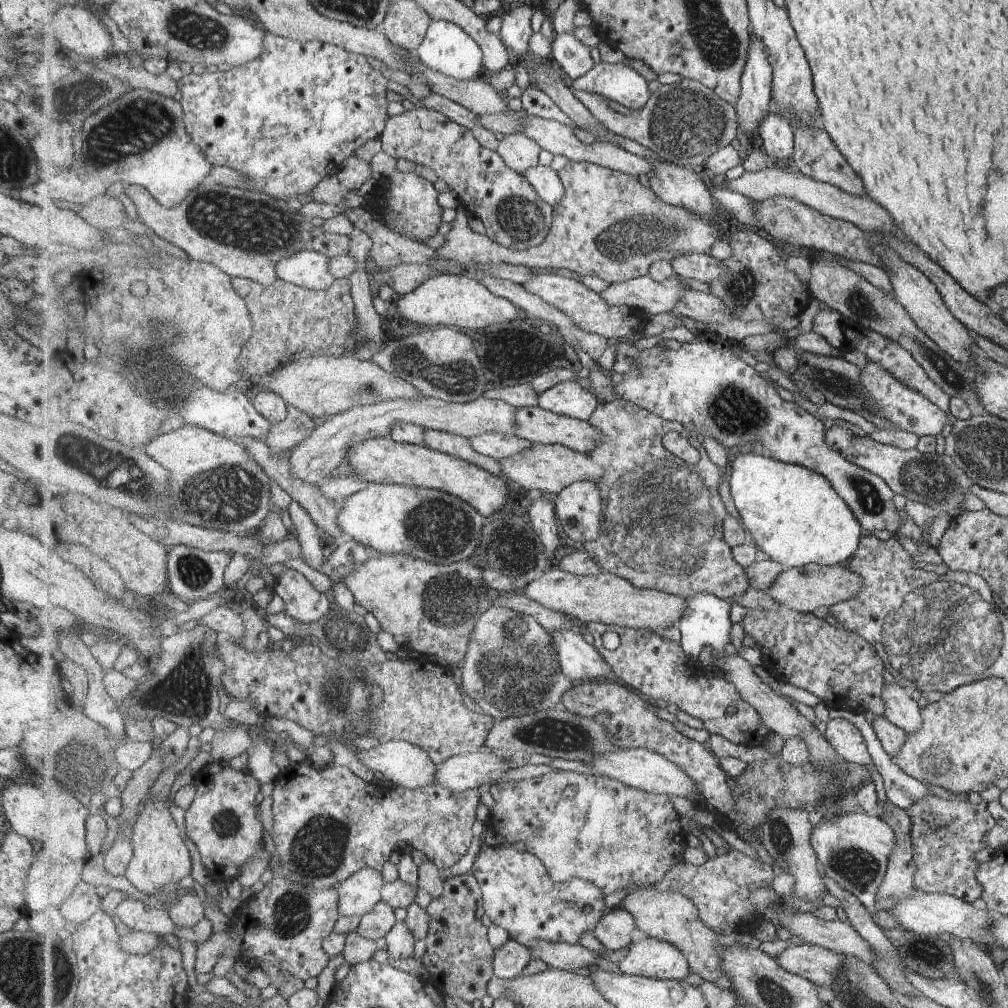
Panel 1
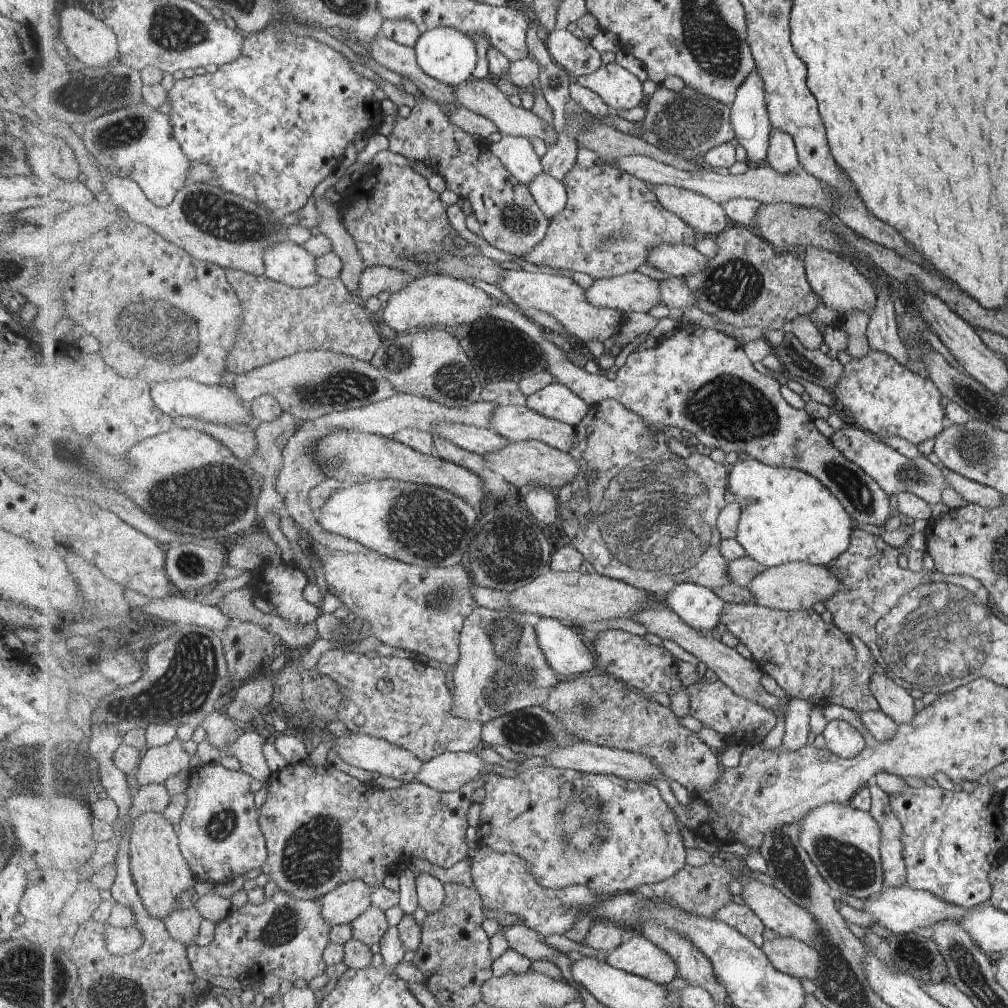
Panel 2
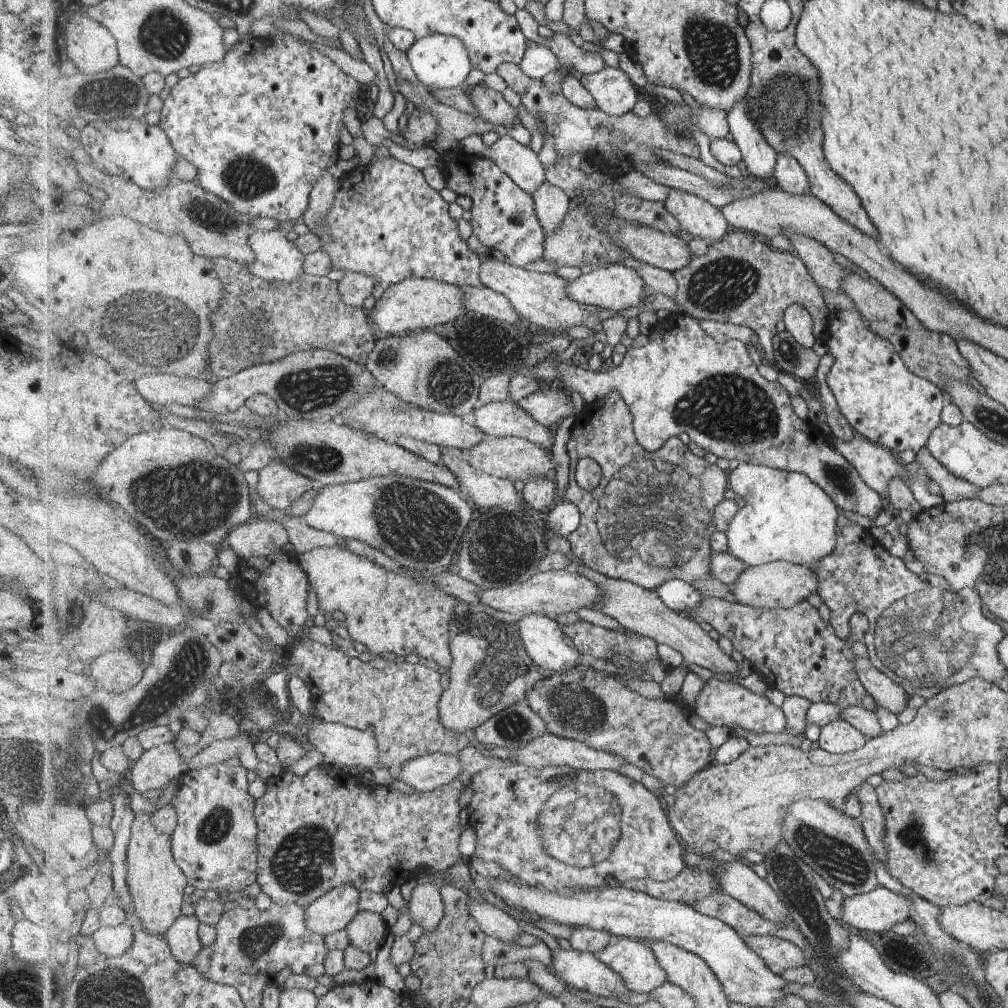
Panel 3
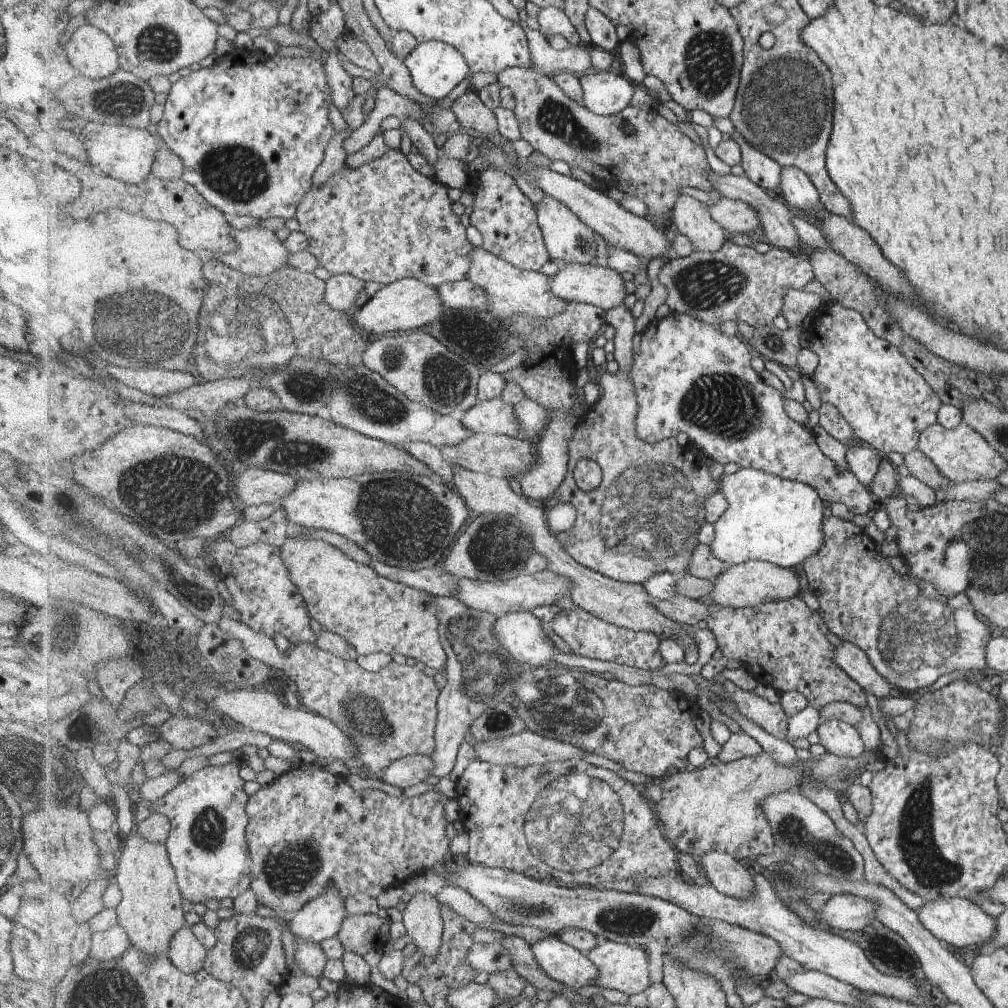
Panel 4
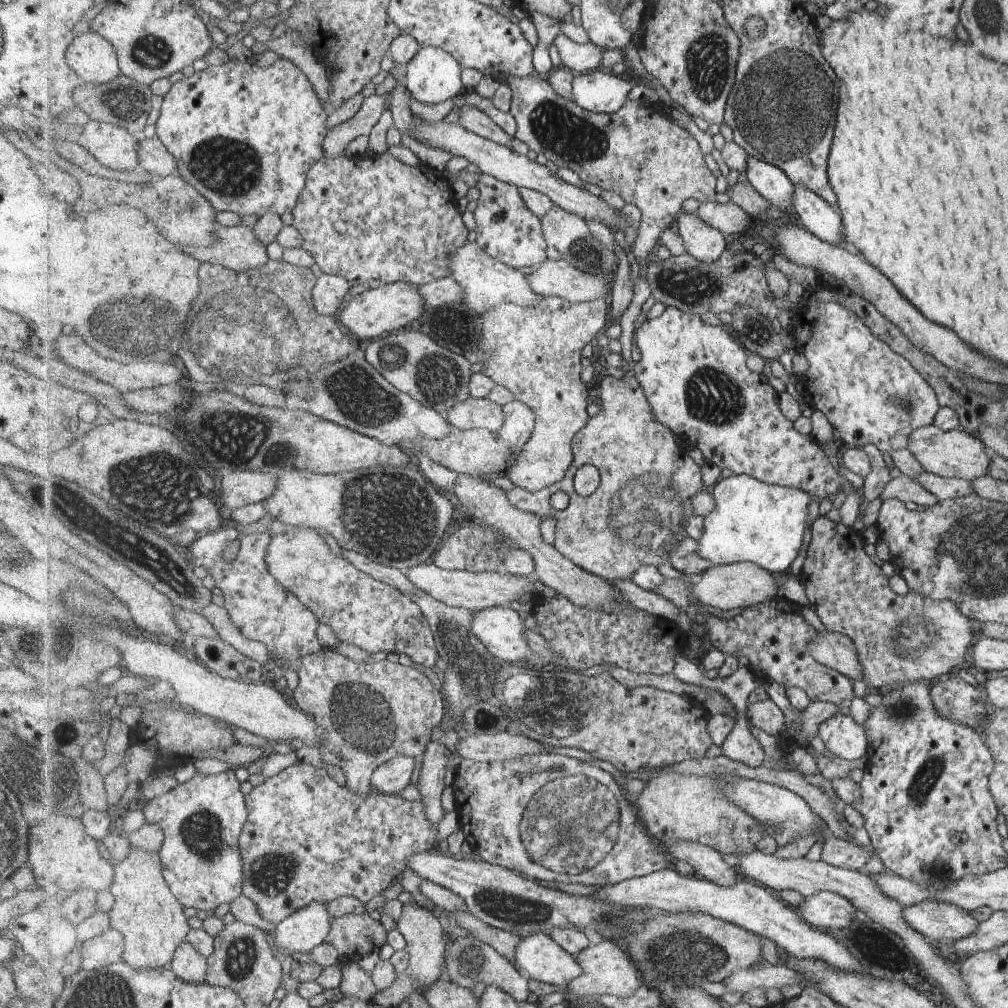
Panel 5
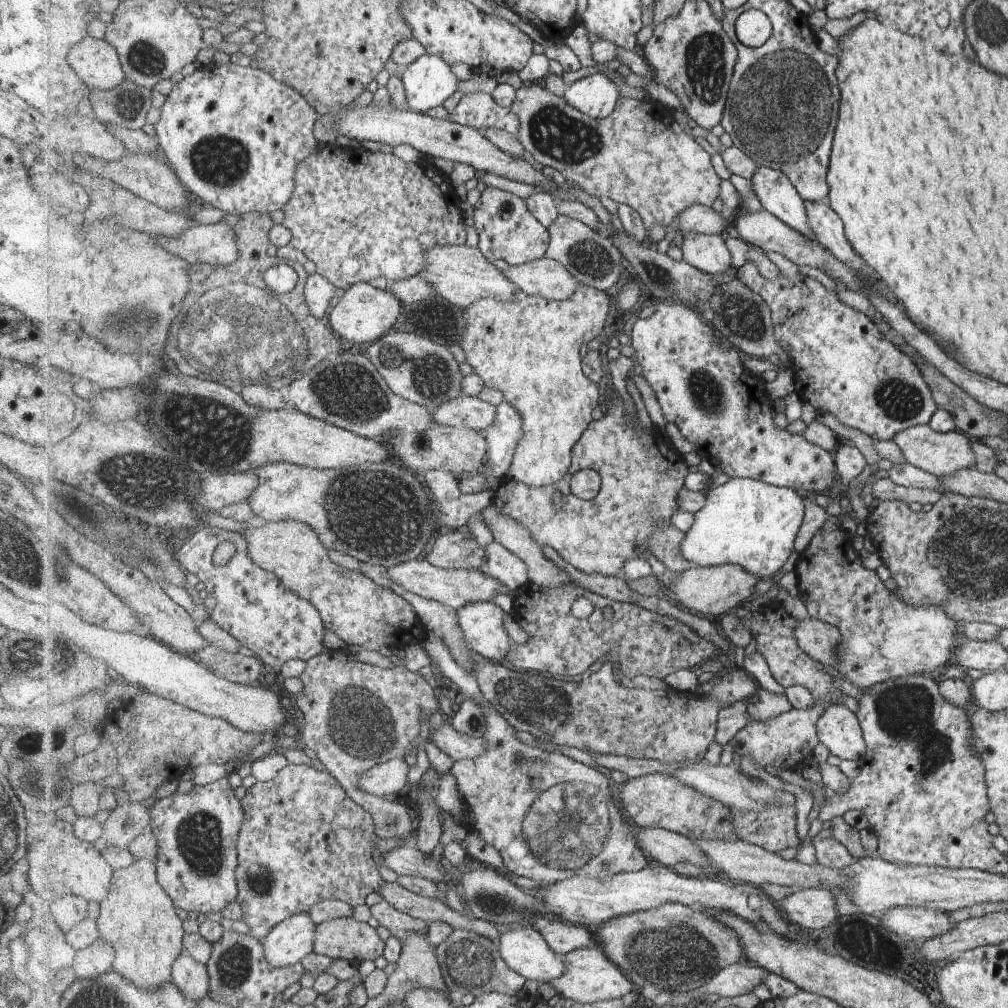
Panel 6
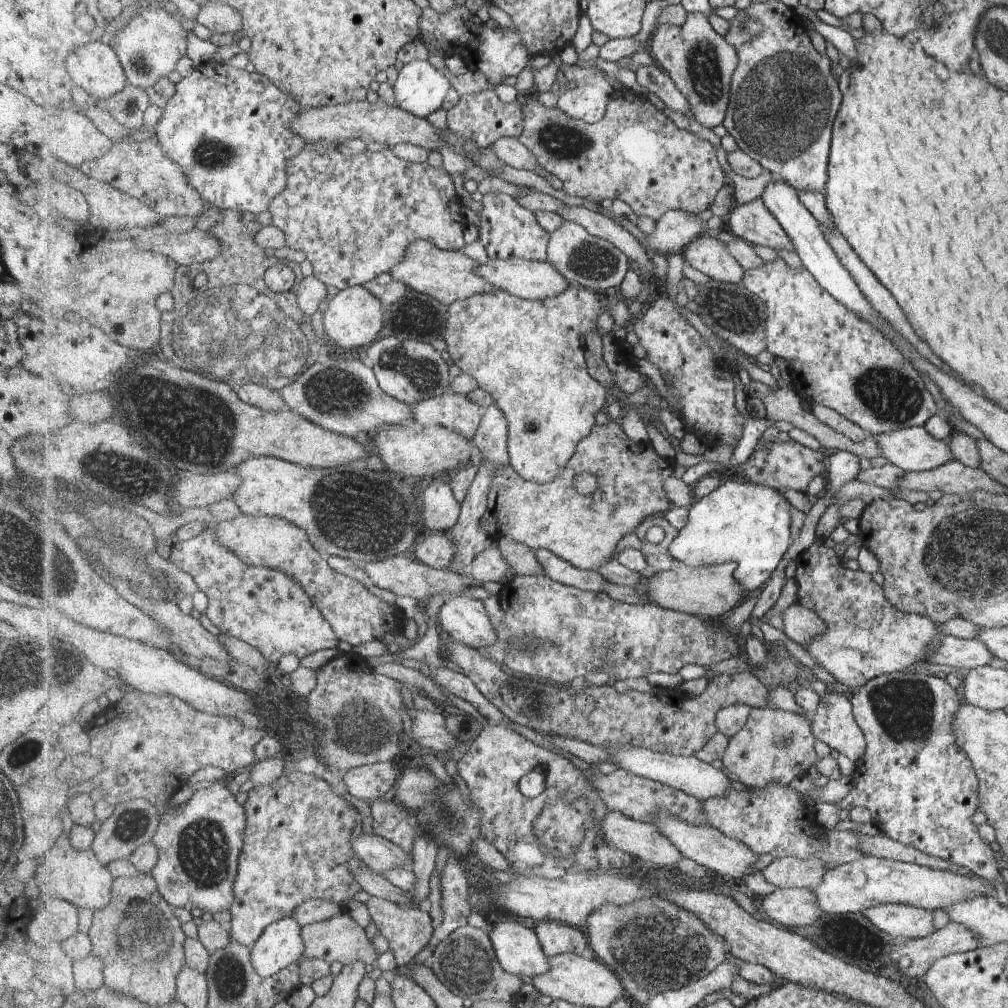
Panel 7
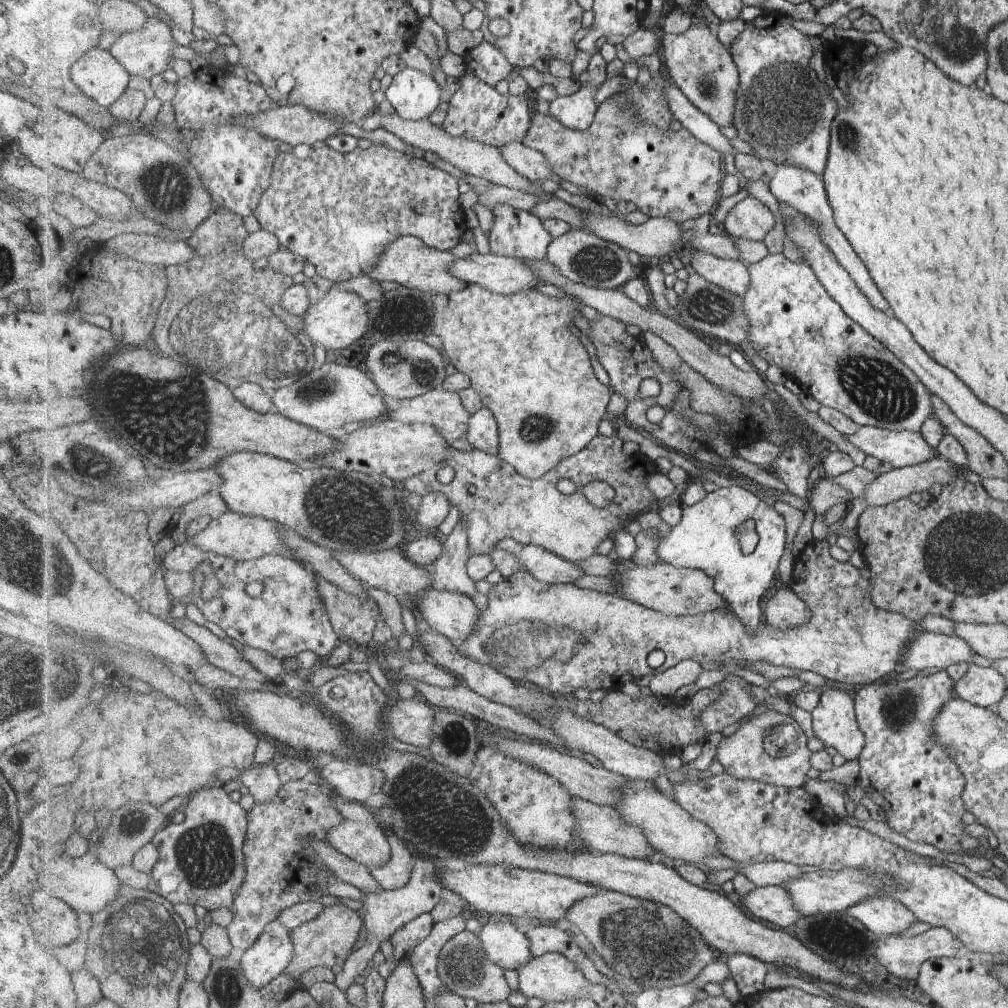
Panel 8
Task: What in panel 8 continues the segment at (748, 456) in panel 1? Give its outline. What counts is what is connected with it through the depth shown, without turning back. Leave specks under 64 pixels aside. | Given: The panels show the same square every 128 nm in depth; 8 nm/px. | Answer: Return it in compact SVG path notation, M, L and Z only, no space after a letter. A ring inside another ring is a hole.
M741 486L721 487L707 493L698 503L684 506L683 518L668 535L659 535L658 554L677 568L703 570L715 578L715 590L727 598L733 612L749 630L762 625L763 596L773 586L785 550L785 520L775 505L770 506ZM753 520L759 541L752 553L743 554L737 528Z

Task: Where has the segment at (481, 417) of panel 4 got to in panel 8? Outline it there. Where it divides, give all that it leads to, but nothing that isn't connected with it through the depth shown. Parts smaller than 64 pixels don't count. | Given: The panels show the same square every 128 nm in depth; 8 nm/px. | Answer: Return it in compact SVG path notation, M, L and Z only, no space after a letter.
M444 386L427 394L402 400L398 408L391 408L387 414L391 419L407 424L424 423L435 426L437 432L449 443L468 438L471 415L465 410L461 396Z

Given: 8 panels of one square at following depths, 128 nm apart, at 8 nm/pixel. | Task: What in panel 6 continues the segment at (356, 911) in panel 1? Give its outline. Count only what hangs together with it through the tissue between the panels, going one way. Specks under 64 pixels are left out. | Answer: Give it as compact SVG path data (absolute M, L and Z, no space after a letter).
M301 912L301 914L290 916L287 920L280 922L279 926L275 926L263 939L267 962L275 968L301 963L308 954L314 952L315 938L317 938L317 924L311 920L309 912Z

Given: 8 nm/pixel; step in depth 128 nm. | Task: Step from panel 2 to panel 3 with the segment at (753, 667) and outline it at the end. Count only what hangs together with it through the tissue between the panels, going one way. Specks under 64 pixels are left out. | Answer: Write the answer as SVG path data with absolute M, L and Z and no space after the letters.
M582 566L580 574L589 578L600 589L602 599L594 606L608 617L613 618L625 629L638 633L645 637L653 638L658 644L668 645L683 656L683 664L697 664L713 672L738 676L737 661L725 654L717 640L713 640L708 634L707 626L701 626L683 613L673 611L661 598L656 590L642 588L637 584L624 579L615 579L591 568Z

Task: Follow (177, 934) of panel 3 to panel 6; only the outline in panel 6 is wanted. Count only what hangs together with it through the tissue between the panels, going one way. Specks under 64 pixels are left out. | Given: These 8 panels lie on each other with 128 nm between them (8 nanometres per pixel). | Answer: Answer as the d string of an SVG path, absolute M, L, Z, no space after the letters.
M186 949L175 960L171 976L173 976L171 982L179 986L183 996L189 1000L201 1000L210 994L208 968L205 964L197 962Z

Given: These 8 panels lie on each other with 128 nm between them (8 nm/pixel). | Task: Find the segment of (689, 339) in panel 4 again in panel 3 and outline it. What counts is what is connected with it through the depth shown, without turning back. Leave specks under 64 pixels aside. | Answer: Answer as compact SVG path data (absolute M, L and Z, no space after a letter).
M670 314L664 321L658 322L651 328L648 337L645 346L633 346L626 351L624 361L618 367L603 372L583 370L575 362L569 366L558 360L551 361L561 368L559 384L570 392L577 391L586 404L602 400L617 390L634 415L636 438L647 451L659 451L671 438L686 433L700 452L807 476L835 502L839 510L852 511L871 520L885 511L886 500L861 479L859 472L835 449L835 442L795 414L791 396L779 382L769 382L759 374L751 359L749 344L741 340L717 344L715 338L701 328L697 319L682 314Z

